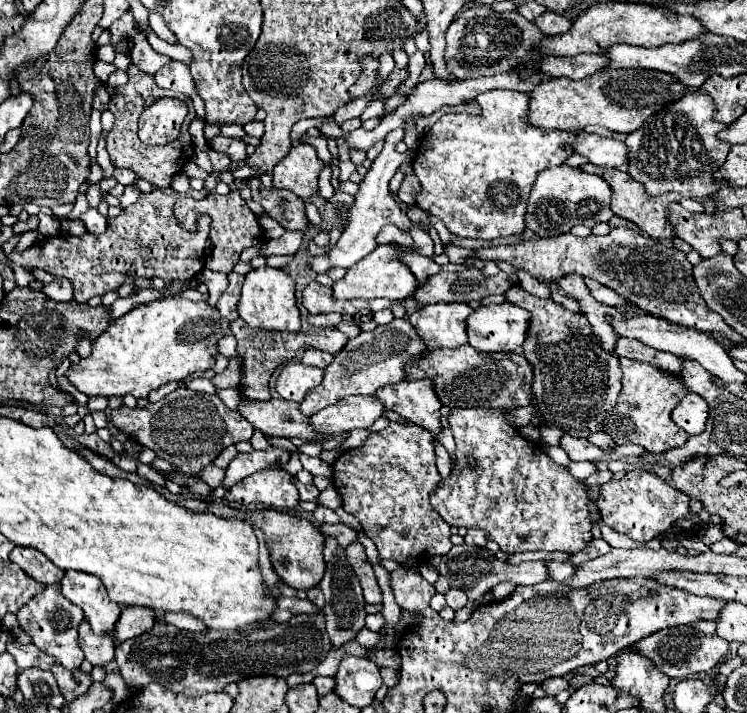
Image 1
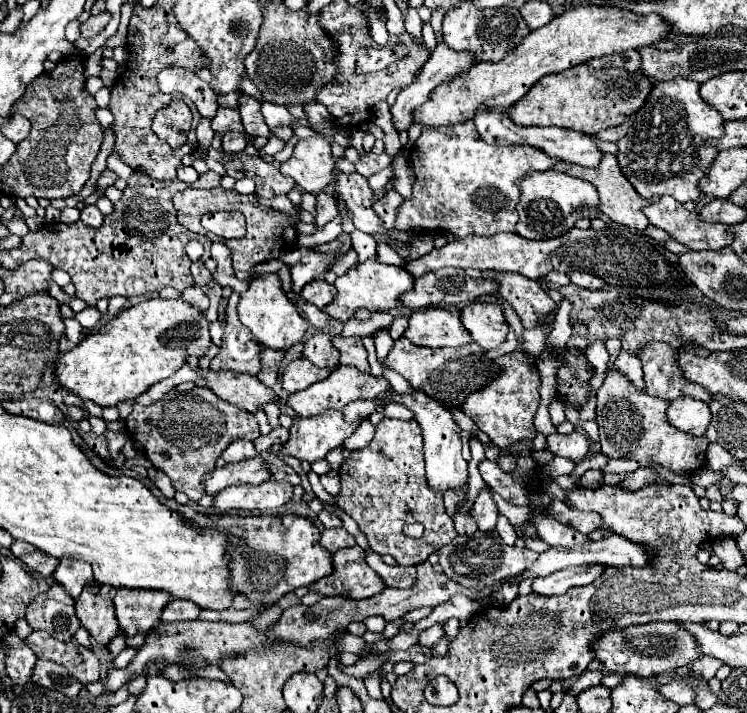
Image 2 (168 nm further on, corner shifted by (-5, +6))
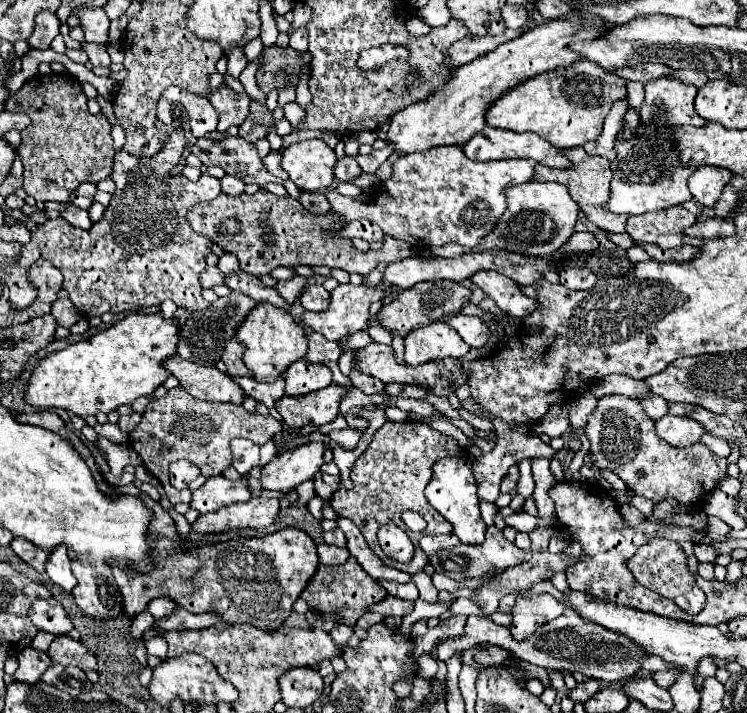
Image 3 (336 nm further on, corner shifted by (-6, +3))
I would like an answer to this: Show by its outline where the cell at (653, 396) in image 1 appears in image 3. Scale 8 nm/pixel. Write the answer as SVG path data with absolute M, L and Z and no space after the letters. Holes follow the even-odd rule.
M600 397L596 409L588 417L586 435L590 439L592 465L614 471L622 477L628 489L652 499L654 503L674 497L684 505L700 505L726 475L728 461L716 457L704 443L696 443L692 447L668 447L668 443L656 435L654 421L632 397Z

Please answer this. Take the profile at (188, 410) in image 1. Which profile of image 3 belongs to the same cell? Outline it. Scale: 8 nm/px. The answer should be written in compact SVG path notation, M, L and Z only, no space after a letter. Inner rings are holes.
M182 387L170 389L166 397L154 399L148 403L142 421L130 433L130 443L134 451L140 455L146 469L160 479L168 499L172 505L176 503L190 503L192 491L176 491L168 479L168 465L176 459L188 459L196 467L200 467L204 477L222 475L224 467L230 465L230 441L236 437L250 439L258 445L264 445L274 435L282 433L280 421L272 415L264 417L260 413L250 413L242 405L230 403L200 403L200 399L192 399Z

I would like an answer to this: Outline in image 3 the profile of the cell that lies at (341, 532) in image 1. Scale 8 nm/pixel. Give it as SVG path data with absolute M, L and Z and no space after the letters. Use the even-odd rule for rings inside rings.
M320 543L318 545L318 557L320 557L320 563L324 563L324 565L342 565L348 559L348 549L338 547L338 545Z

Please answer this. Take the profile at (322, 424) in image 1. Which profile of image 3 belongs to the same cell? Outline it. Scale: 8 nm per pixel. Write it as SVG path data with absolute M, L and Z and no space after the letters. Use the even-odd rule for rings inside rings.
M310 441L294 449L278 453L270 463L262 467L262 487L274 491L290 491L314 473L324 463L324 443Z

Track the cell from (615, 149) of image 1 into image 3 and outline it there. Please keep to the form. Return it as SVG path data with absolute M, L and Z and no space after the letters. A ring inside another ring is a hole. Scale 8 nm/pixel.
M486 127L484 131L476 133L468 143L464 143L464 153L470 159L478 159L478 161L492 161L492 159L534 159L542 165L548 167L558 167L558 169L568 169L572 167L572 161L568 157L562 155L562 151L558 147L552 147L552 143L548 143L546 139L540 139L540 135L532 135L532 133L516 133L516 131L508 131L508 129L498 129L498 127Z

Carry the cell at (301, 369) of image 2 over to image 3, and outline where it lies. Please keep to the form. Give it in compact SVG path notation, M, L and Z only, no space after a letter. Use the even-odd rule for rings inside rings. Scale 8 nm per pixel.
M298 359L296 363L292 363L292 367L288 367L288 371L284 371L284 379L286 395L296 397L328 387L332 383L332 373L324 365L314 365L304 359Z

